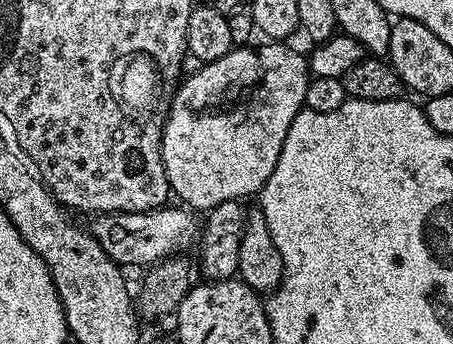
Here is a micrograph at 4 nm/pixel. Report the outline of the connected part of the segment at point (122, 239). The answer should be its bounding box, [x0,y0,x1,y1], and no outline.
[89,206,201,266]

